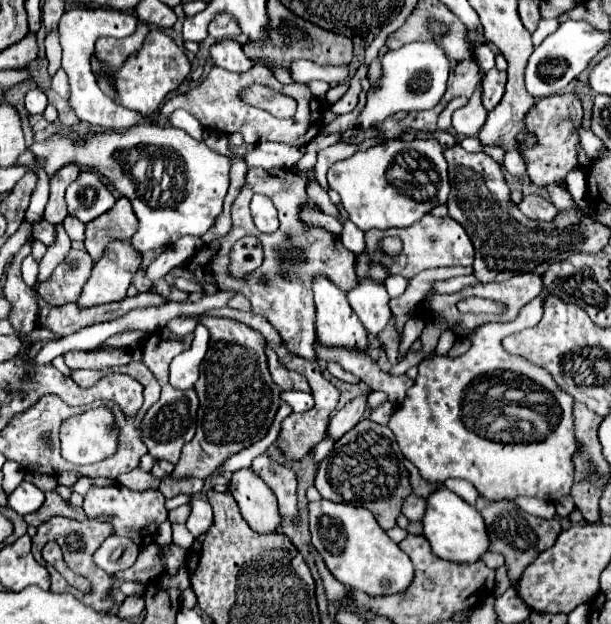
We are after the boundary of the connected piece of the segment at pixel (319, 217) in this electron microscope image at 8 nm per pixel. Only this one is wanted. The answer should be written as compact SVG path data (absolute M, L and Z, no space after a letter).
M309 204L301 206L299 218L301 218L301 222L305 226L309 226L309 228L325 228L325 230L329 230L335 236L339 236L341 234L341 228L343 228L337 218L333 218L333 216L325 214L323 210L319 210L315 206L309 206Z

